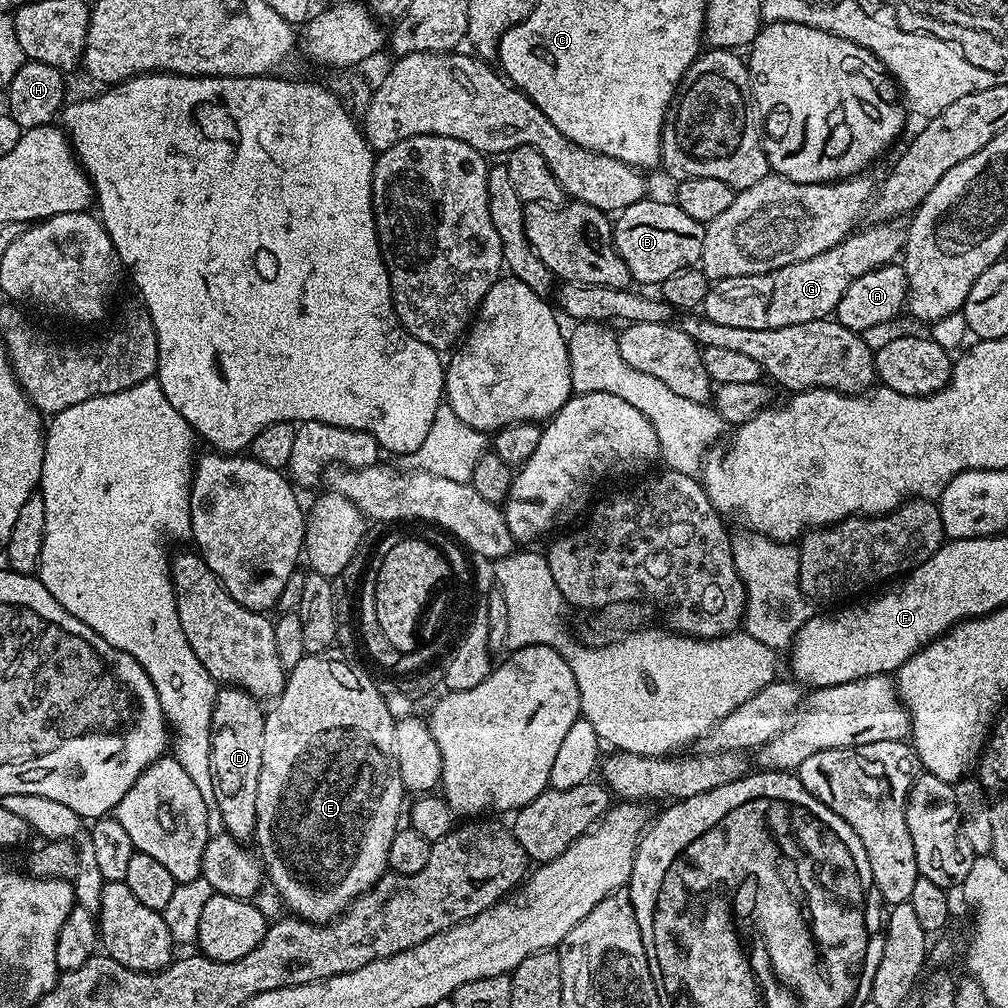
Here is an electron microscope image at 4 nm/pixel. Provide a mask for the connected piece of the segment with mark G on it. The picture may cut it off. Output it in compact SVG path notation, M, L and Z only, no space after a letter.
M872 228L866 232L855 231L844 237L841 244L835 244L830 250L818 254L809 260L799 260L790 266L775 268L757 276L731 276L717 280L709 287L702 305L702 312L707 319L722 322L722 326L734 326L746 330L770 330L782 326L794 326L811 320L822 320L831 317L838 306L838 298L846 294L846 286L862 274L871 272L891 263L902 252L902 236L892 230Z

